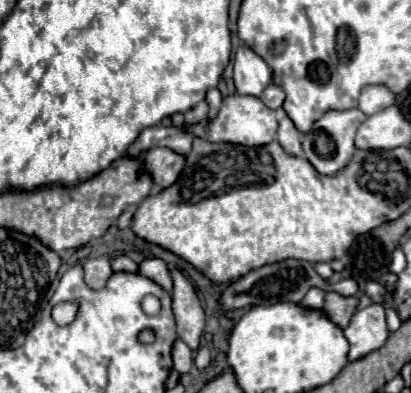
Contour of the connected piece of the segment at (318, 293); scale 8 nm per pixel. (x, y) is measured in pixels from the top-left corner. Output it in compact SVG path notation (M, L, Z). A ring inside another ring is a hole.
M311 288L299 304L303 308L309 308L309 310L321 310L323 308L323 296L325 296L325 292L321 288Z

